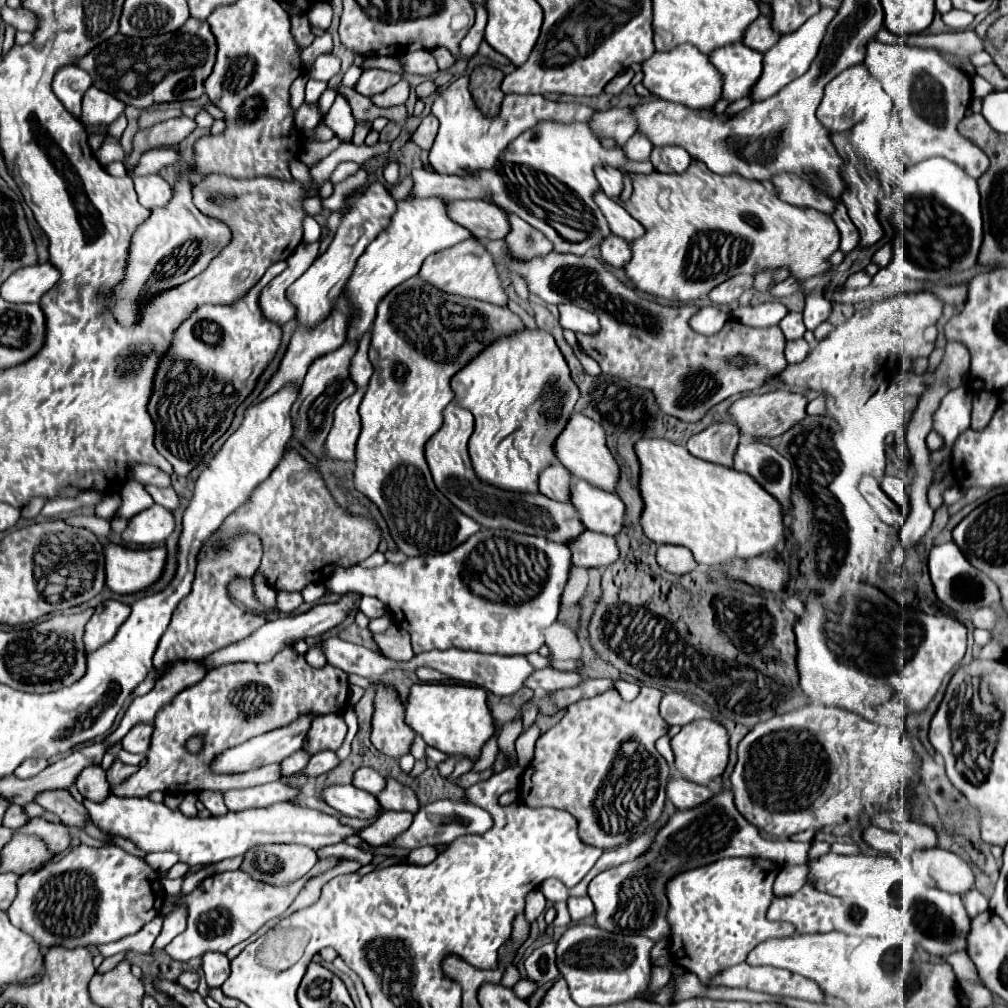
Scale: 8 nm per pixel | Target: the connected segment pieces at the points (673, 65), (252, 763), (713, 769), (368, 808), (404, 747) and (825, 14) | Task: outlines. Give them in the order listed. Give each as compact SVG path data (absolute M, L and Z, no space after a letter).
M690 44L676 46L668 52L654 52L648 60L642 62L642 84L658 98L668 102L678 102L688 108L710 108L720 100L720 82L716 68L710 64L708 56L698 52L698 48Z
M302 714L298 720L294 720L292 724L288 726L282 726L282 728L276 728L272 732L266 732L258 738L252 738L250 742L242 744L242 746L236 746L236 748L230 748L226 750L222 756L218 756L212 764L212 770L214 772L222 772L222 774L234 774L234 772L246 772L246 770L254 770L254 768L260 768L260 766L266 766L266 764L274 764L274 762L282 762L284 758L288 758L290 754L294 754L296 750L302 748L304 744L304 738L306 738L306 732L310 730L312 726L312 720L316 718L318 714Z
M694 720L694 722L686 724L672 738L676 768L682 772L682 776L686 780L708 786L708 782L714 780L716 776L720 776L728 766L728 758L730 758L728 740L730 740L730 736L728 736L726 728L722 724L718 724L718 722L714 722L714 720Z
M334 784L326 786L320 794L320 798L332 806L334 810L342 812L350 818L372 818L378 814L380 804L374 796L368 792L362 792L350 784Z
M378 686L374 700L376 712L372 718L372 744L386 756L400 760L410 754L414 744L414 732L402 722L402 702L396 690Z
M830 8L820 10L820 12L818 12L816 16L812 16L808 22L804 22L794 34L782 36L782 38L778 40L778 44L774 44L774 46L764 54L764 70L762 70L760 78L756 80L756 84L754 84L752 90L750 90L752 102L762 102L762 100L774 96L780 88L784 88L786 84L790 84L792 80L796 80L798 76L802 76L802 74L810 68L814 56L818 54L818 44L822 42L822 36L824 36L824 32L826 32L826 24L834 18L834 12L836 12L836 10L830 10Z

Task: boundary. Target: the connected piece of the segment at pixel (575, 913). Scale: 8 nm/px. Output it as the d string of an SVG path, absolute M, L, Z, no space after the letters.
M582 896L582 898L568 898L568 912L570 912L570 918L572 922L580 922L588 916L594 914L594 906L592 906L592 900L588 896Z

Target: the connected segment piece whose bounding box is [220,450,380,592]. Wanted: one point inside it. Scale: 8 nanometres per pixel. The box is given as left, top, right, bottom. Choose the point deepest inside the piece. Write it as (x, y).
(305, 535)

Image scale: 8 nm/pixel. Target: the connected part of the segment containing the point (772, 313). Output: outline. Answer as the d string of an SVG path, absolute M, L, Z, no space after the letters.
M770 300L770 302L758 304L758 306L736 306L732 310L732 314L748 326L764 328L764 326L778 324L788 314L788 308L778 300Z

